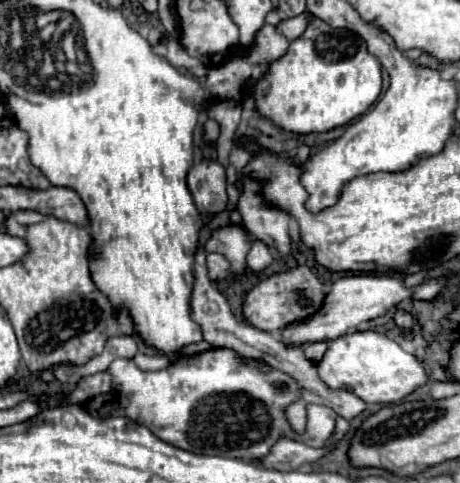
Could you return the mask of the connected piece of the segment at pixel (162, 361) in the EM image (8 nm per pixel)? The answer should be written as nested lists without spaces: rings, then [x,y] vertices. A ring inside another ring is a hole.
[[[138,353],[136,355],[136,364],[140,368],[146,368],[146,370],[158,370],[158,368],[166,368],[166,364],[170,364],[170,356],[164,356],[164,354],[157,354],[154,356],[146,356],[145,354]]]

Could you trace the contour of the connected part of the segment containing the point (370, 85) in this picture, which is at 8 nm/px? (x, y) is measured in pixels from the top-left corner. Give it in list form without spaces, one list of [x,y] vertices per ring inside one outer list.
[[[312,18],[306,32],[290,42],[288,54],[276,60],[270,66],[268,76],[264,76],[254,86],[254,100],[258,112],[274,120],[280,128],[296,134],[310,134],[310,132],[328,132],[338,126],[346,126],[356,116],[364,114],[378,100],[380,92],[382,92],[380,62],[368,54],[366,42],[358,34],[346,28],[332,28],[326,22]]]

